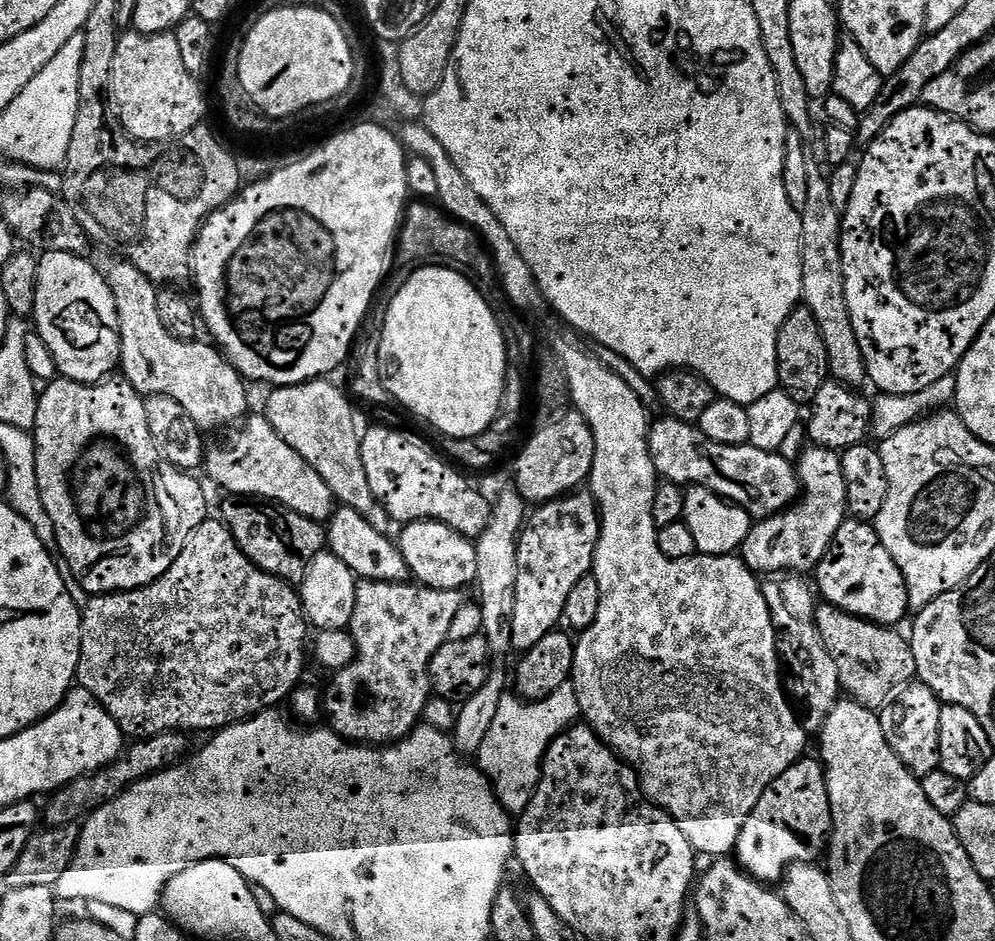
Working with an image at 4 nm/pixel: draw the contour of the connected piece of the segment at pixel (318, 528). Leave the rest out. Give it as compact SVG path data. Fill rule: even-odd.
M235 494L223 498L219 519L223 520L238 542L242 554L246 554L246 558L250 558L250 562L254 562L266 574L277 576L279 580L293 586L303 582L306 570L310 570L310 562L325 551L328 542L325 525L270 500Z

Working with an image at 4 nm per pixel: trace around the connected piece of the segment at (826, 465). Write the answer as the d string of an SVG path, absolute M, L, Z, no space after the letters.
M808 446L798 459L798 475L803 495L791 508L771 516L765 520L755 521L750 534L744 539L744 545L738 555L751 572L757 574L808 574L822 562L829 546L834 542L834 534L838 534L838 526L849 519L850 513L846 502L846 478L842 478L841 453L829 448Z

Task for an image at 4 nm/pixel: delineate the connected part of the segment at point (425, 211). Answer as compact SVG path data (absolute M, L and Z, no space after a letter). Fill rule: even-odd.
M412 202L407 205L396 246L399 263L404 266L412 266L417 262L431 261L428 260L431 256L441 256L444 259L441 261L451 262L453 265L463 266L465 269L472 268L471 275L473 277L488 275L491 277L494 265L491 255L479 235L468 225L452 219L439 207L436 207L437 209L432 207L436 206L428 202ZM415 260L420 261L415 262ZM460 264L465 264L465 266Z

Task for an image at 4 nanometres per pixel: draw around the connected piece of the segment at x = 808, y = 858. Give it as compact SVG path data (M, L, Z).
M801 758L796 761L790 770L778 774L770 786L758 798L758 806L746 818L746 822L740 831L740 837L736 843L735 859L741 868L755 880L769 886L783 881L784 873L792 864L810 864L819 861L825 855L832 834L832 811L830 810L830 798L828 797L828 783L824 777L824 765L819 759Z

